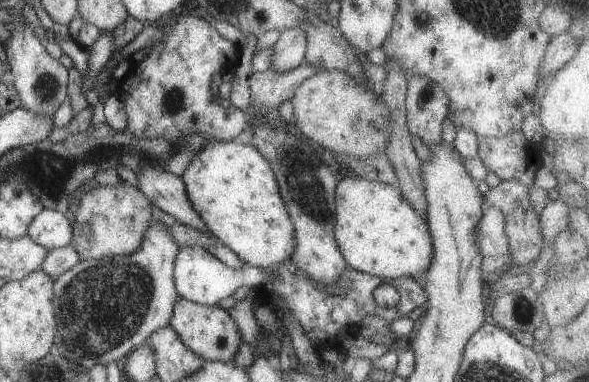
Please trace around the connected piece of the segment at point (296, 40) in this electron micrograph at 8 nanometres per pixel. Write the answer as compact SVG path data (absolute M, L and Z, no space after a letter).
M303 25L281 30L278 41L273 45L271 71L273 73L289 73L304 61L307 51L307 35Z

